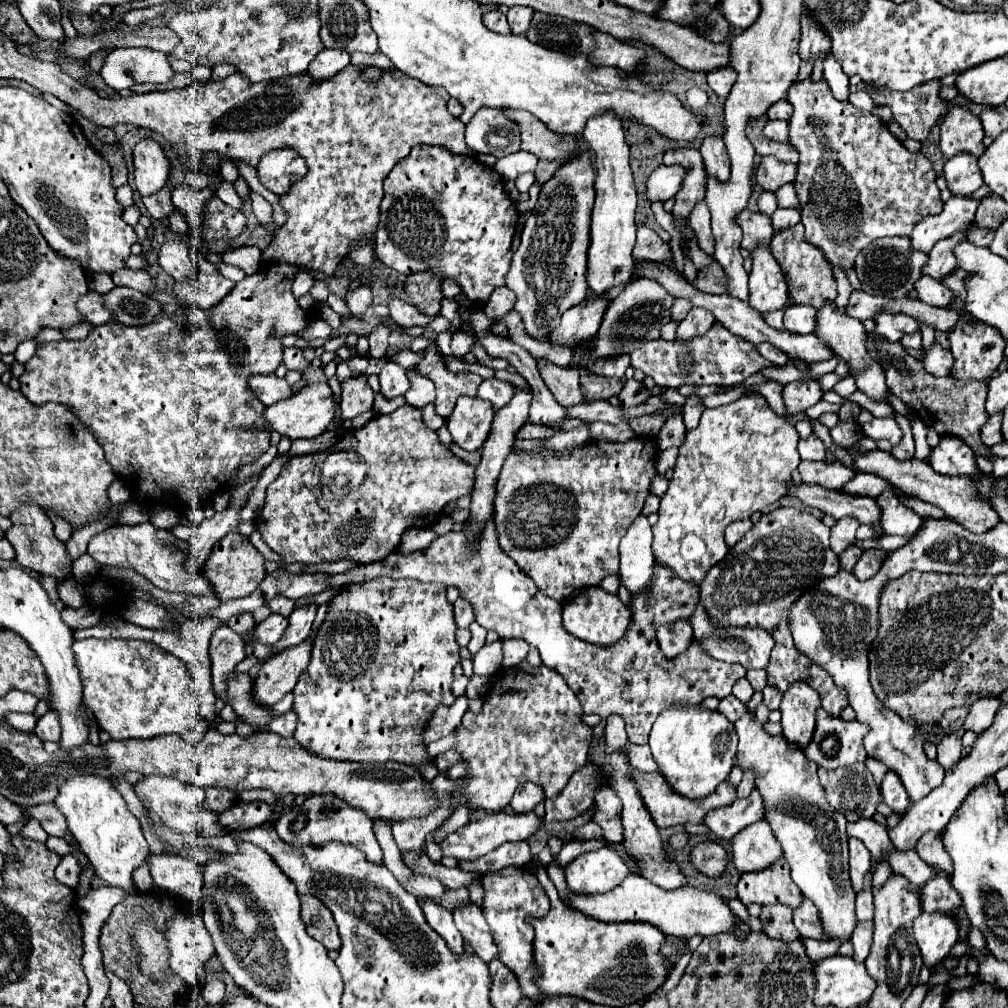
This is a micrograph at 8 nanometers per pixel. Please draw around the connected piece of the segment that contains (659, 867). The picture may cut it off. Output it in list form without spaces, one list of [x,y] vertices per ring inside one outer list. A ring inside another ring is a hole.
[[[604,741],[598,743],[598,747],[592,751],[592,761],[598,765],[598,767],[614,767],[614,777],[608,779],[608,785],[618,793],[618,797],[622,799],[622,825],[624,825],[624,841],[622,841],[622,847],[626,849],[624,853],[630,855],[636,865],[638,865],[638,873],[642,877],[646,877],[648,881],[652,881],[654,885],[658,887],[664,887],[664,891],[674,891],[674,889],[680,889],[680,887],[686,887],[688,881],[686,881],[686,875],[682,873],[682,869],[676,865],[676,861],[664,851],[662,847],[662,837],[658,833],[658,827],[652,823],[652,817],[648,815],[648,811],[644,809],[642,805],[642,799],[640,795],[636,795],[636,787],[632,783],[632,779],[628,777],[632,767],[626,759],[624,753],[616,753],[616,755],[604,755]]]

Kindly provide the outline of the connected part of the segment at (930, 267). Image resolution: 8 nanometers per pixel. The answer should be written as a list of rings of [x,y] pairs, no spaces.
[[[966,233],[960,235],[952,235],[952,239],[942,239],[940,243],[936,243],[936,247],[932,247],[932,251],[928,253],[928,263],[922,267],[922,275],[934,277],[938,281],[942,281],[946,275],[950,275],[954,271],[954,263],[956,259],[952,259],[952,247],[956,247],[956,243],[964,241]]]

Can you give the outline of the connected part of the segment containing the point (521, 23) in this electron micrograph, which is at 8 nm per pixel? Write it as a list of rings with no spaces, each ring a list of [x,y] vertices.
[[[510,7],[508,11],[508,23],[512,35],[524,35],[530,27],[534,11],[530,7]]]

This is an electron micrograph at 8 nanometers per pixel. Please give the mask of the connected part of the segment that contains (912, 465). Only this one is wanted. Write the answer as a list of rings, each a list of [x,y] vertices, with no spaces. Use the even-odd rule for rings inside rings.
[[[850,447],[848,453],[854,455],[854,465],[858,469],[862,469],[864,473],[878,475],[878,477],[886,479],[888,483],[904,489],[906,493],[912,493],[912,495],[916,495],[922,501],[928,501],[928,503],[934,503],[934,505],[942,507],[942,511],[946,513],[946,517],[962,523],[970,531],[984,533],[984,531],[988,531],[988,527],[994,527],[1000,521],[998,513],[990,507],[990,503],[978,497],[976,485],[974,485],[974,481],[970,477],[946,477],[946,475],[938,475],[928,463],[924,463],[920,459],[896,461],[890,453],[880,451],[880,449],[860,455],[860,453],[856,453],[856,447]]]

